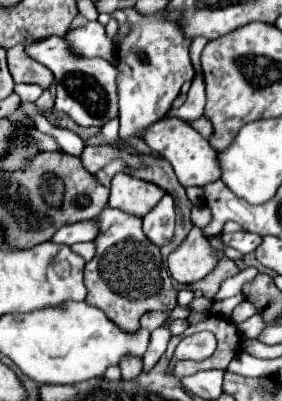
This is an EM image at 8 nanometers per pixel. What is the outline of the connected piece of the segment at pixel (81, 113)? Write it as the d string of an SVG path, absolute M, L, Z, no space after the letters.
M59 36L47 38L45 42L35 42L25 50L33 60L41 62L53 72L57 86L55 110L67 112L81 126L103 126L107 120L117 116L117 68L111 62L103 58L85 58L73 54L69 42L65 42L65 38Z

